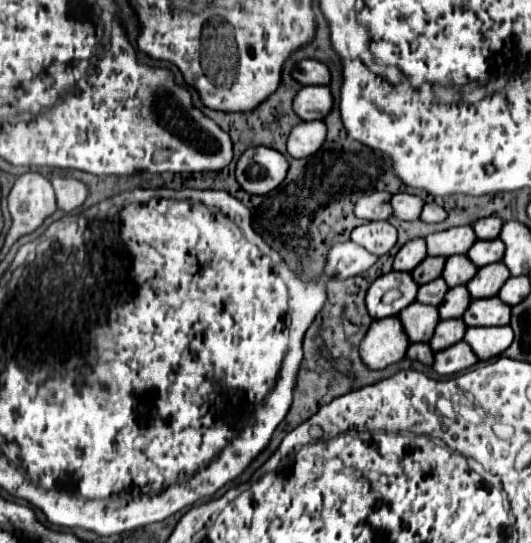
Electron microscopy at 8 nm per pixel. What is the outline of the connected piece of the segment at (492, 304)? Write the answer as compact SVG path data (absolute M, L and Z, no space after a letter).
M499 297L489 299L473 299L469 309L463 315L463 321L467 327L491 327L491 325L509 325L511 307L507 303L501 303Z

